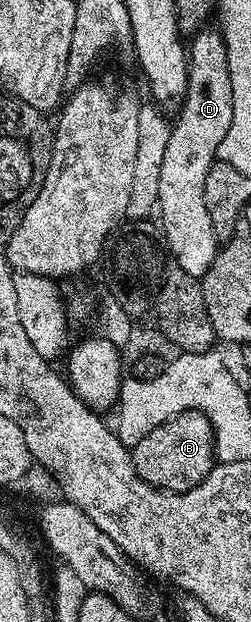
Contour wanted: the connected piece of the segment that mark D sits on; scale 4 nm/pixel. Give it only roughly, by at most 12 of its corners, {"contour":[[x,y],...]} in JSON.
{"contour":[[218,29],[190,39],[157,214],[181,268],[217,249],[205,176],[233,124]]}

